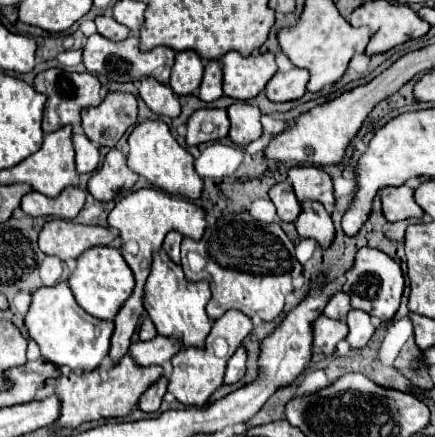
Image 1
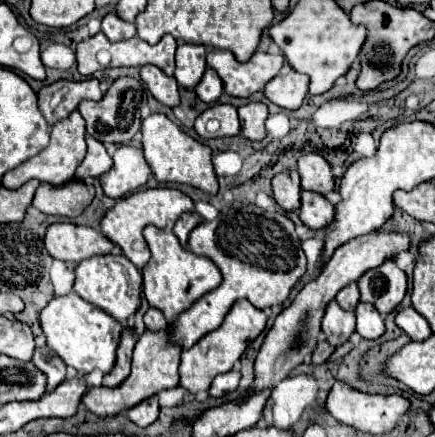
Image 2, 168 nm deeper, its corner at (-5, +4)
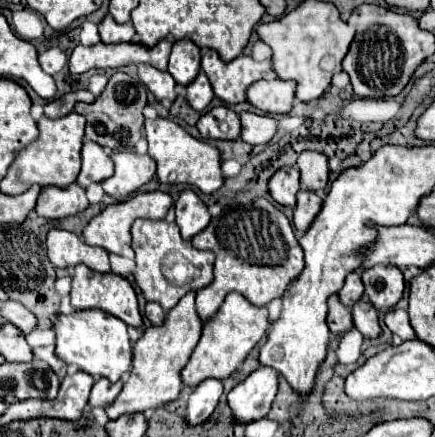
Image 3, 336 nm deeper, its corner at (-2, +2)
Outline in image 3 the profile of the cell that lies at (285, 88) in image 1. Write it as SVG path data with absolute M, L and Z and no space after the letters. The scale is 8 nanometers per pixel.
M259 80L247 88L245 100L265 114L287 114L295 102L295 86L291 80Z

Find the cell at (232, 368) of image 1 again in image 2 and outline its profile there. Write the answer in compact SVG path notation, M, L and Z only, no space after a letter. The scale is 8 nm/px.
M230 370L228 374L216 376L214 384L210 386L210 396L230 394L230 392L234 392L238 388L238 382L240 382L240 372L238 370Z

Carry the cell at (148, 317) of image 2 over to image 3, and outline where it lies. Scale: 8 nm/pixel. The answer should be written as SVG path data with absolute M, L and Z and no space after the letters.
M147 302L145 314L151 320L151 324L155 324L155 326L159 326L163 322L163 318L165 318L165 310L157 302Z

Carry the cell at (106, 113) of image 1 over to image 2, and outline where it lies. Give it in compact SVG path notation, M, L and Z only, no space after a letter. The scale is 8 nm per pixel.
M124 76L124 78L118 78L110 86L110 90L104 94L102 100L98 100L98 102L88 102L88 100L82 102L78 106L78 112L86 120L86 132L92 138L96 138L96 140L100 140L104 144L108 144L108 142L126 144L126 142L132 140L132 136L140 128L140 122L142 122L140 110L142 110L144 104L146 104L146 88L144 88L144 84L140 80L136 80L136 78Z

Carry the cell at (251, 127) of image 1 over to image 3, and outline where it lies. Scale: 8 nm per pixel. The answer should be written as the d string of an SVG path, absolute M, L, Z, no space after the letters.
M241 112L241 140L247 144L267 144L277 132L277 120L271 116L259 116Z

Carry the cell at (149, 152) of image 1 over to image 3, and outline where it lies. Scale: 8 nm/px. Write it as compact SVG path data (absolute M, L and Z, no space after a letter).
M167 118L145 120L145 136L149 142L149 156L157 160L157 176L163 184L189 184L199 188L203 194L213 194L223 186L221 152L185 132L179 124Z

